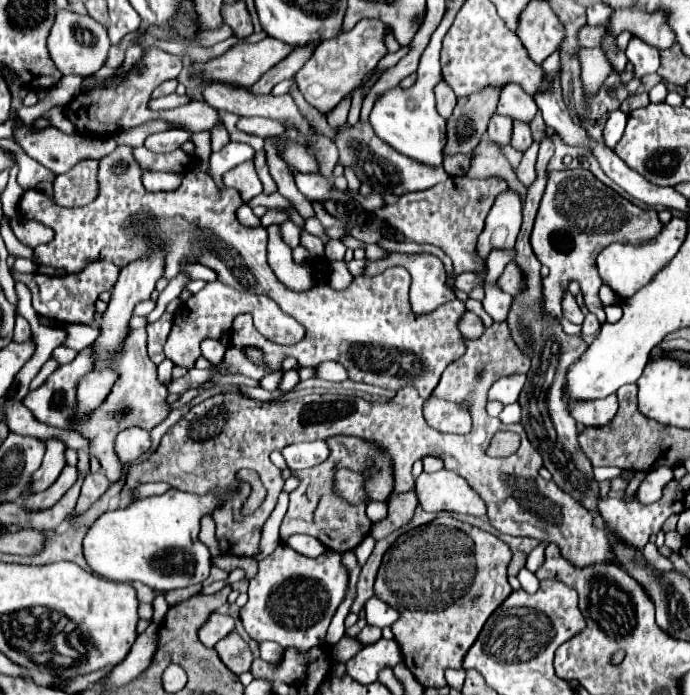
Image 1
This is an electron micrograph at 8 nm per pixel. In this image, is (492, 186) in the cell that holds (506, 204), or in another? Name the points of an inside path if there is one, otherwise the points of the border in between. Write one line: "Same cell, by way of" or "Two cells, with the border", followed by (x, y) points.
Two cells, with the border (486, 264), (476, 254), (476, 242), (481, 231), (484, 229), (485, 219), (491, 207), (495, 204), (496, 198), (509, 189)

